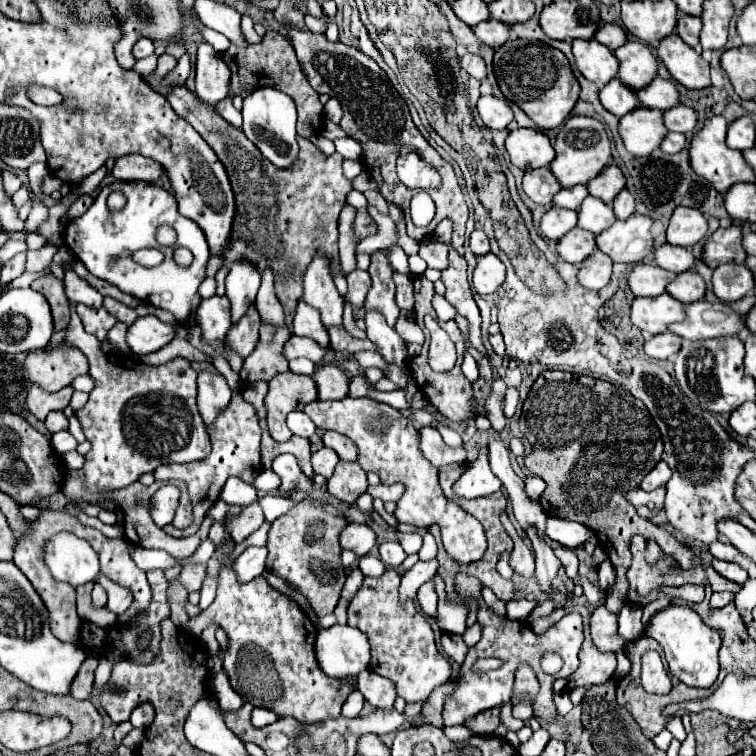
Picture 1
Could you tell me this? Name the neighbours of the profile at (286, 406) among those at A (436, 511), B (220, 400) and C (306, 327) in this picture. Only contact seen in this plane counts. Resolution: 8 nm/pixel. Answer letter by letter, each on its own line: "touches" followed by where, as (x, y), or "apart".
A: touches (309, 403)
B: apart
C: apart

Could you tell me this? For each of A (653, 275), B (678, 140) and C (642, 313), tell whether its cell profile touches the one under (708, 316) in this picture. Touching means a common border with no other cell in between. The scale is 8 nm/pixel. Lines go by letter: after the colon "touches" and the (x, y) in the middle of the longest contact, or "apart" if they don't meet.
A: apart
B: apart
C: touches (679, 320)

